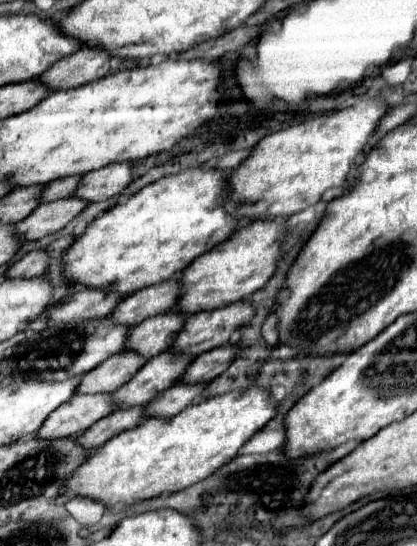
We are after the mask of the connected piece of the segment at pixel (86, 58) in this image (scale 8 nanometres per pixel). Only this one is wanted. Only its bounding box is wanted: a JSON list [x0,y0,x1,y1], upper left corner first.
[38,47,110,91]

